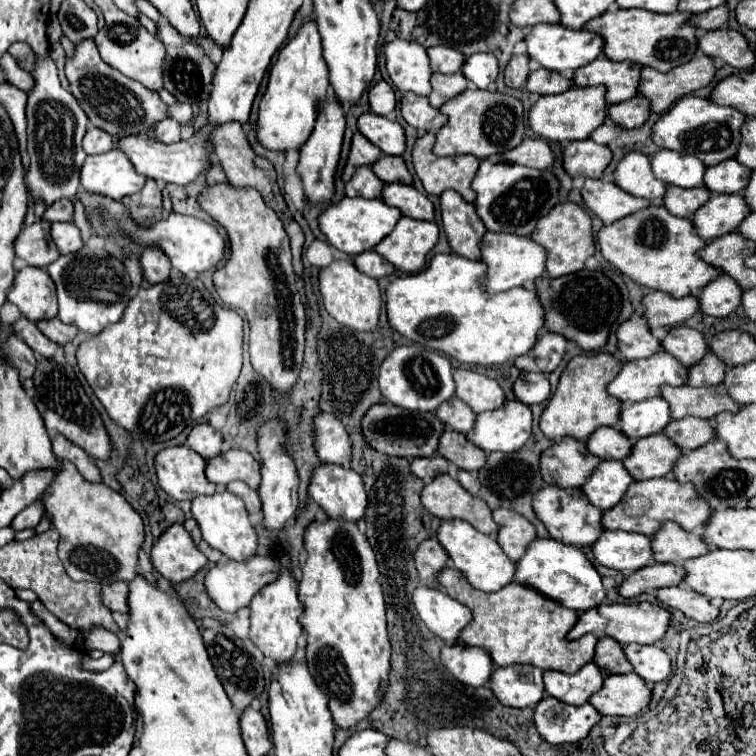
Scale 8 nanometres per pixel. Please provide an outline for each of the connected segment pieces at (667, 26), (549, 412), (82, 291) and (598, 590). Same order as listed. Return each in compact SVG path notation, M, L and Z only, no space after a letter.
M616 9L590 19L586 23L586 29L594 31L596 35L602 35L602 41L604 41L602 49L608 59L612 61L628 59L638 65L654 67L656 71L668 71L692 59L698 49L696 27L688 25L686 19L690 19L690 15L680 11L670 15L658 15L650 11L640 11L640 9Z
M610 353L572 357L562 371L556 393L550 397L540 417L542 433L552 441L560 441L562 437L588 439L588 435L602 425L616 427L616 411L620 411L620 401L608 395L606 385L620 371L620 367L620 361Z
M82 247L76 253L62 255L48 267L48 273L58 289L58 317L64 323L76 325L80 331L90 335L98 335L106 325L118 323L132 299L132 283L126 267L106 249Z
M536 539L530 543L522 559L516 563L514 581L520 585L528 585L540 591L542 595L558 601L562 607L574 611L588 611L592 607L598 607L606 597L602 577L586 559L586 555L578 547L564 545L554 539Z

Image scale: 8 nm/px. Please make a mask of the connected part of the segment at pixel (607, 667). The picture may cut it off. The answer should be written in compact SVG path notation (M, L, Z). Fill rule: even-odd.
M600 637L596 643L596 653L594 653L594 663L602 673L628 673L632 671L632 665L624 659L622 645L616 643L614 639Z

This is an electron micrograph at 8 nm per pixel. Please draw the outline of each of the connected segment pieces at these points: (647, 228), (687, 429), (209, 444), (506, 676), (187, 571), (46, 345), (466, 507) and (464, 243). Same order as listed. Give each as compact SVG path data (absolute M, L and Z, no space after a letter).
M650 205L634 215L604 225L596 239L602 257L624 277L630 277L640 287L656 289L672 297L696 295L704 283L710 283L714 275L720 275L716 267L708 267L708 263L696 259L696 251L702 249L706 241L696 235L690 219L676 217L668 213L666 207Z
M684 417L678 421L670 421L668 427L664 427L664 435L670 437L682 451L702 447L702 443L708 443L716 437L712 435L710 421L698 417Z
M200 423L192 427L186 445L200 453L204 459L212 459L222 451L222 435L208 423Z
M532 665L496 667L490 689L506 707L534 707L544 697L542 669Z
M182 523L170 525L156 539L150 557L154 569L174 585L190 579L198 569L208 563L208 559L204 557L204 553L198 551Z
M26 317L16 319L16 321L12 323L12 329L14 329L14 333L18 333L18 335L24 339L24 343L26 343L34 353L38 353L38 355L42 355L42 357L54 357L56 351L60 349L60 345L48 341L48 339L40 333L40 329L38 329L32 321L28 321Z
M448 473L436 475L422 489L422 505L438 519L464 519L486 535L496 535L498 531L488 505L480 497L470 495Z
M448 189L440 195L440 213L442 213L442 227L450 249L460 257L478 261L480 239L486 233L486 227L484 223L480 223L474 205L460 199L456 191Z

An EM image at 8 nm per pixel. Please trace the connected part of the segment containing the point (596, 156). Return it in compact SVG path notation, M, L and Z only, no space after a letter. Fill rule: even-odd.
M592 139L572 141L562 151L562 167L570 177L600 177L610 161L610 149L594 143Z

